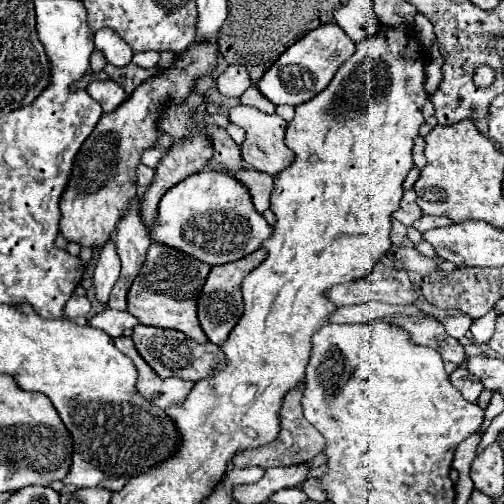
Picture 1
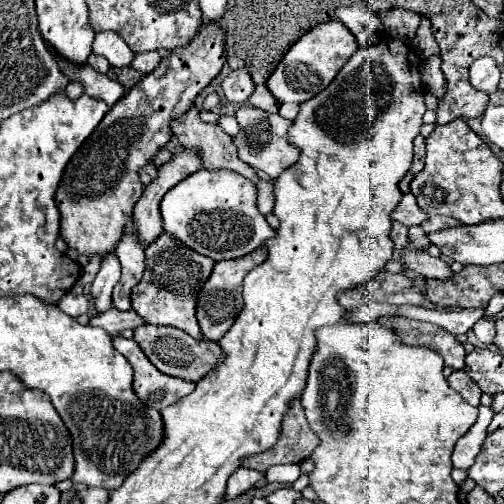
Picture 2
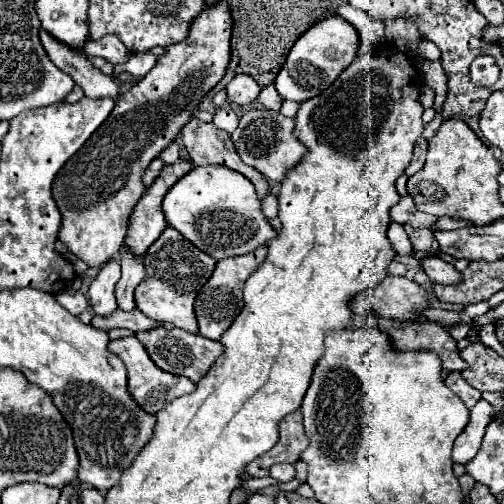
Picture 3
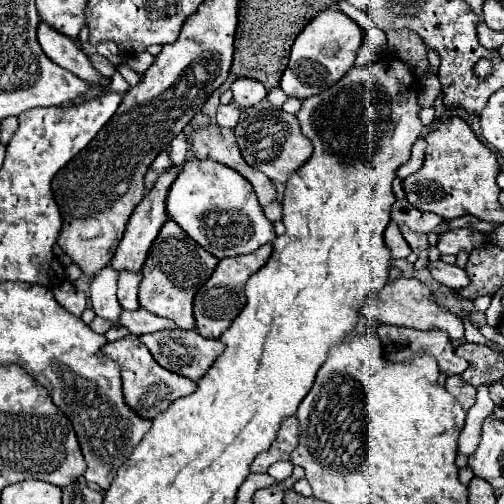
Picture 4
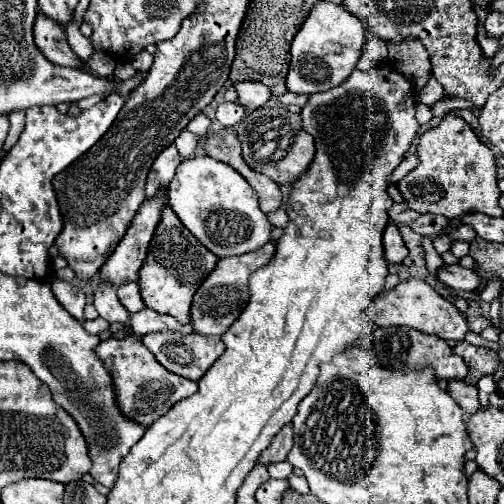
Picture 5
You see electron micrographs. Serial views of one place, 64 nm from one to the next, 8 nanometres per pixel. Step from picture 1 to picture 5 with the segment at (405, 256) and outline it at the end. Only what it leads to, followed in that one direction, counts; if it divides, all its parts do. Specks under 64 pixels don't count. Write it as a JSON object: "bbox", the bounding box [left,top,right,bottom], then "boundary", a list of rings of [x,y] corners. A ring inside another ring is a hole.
{"bbox":[438,264,482,292],"boundary":[[[444,264],[444,268],[438,270],[438,278],[446,286],[454,290],[464,290],[464,292],[474,292],[482,282],[482,278],[474,270],[466,270],[460,264],[454,264],[454,266]]]}

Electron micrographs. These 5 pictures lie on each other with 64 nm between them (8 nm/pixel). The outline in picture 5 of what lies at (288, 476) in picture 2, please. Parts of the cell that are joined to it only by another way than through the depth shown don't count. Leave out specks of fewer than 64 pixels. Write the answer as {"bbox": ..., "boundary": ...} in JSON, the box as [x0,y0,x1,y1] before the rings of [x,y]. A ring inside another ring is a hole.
{"bbox":[268,462,292,478],"boundary":[[[276,462],[276,464],[270,464],[268,472],[270,472],[272,478],[288,478],[288,476],[292,474],[292,464],[288,464],[288,462]]]}

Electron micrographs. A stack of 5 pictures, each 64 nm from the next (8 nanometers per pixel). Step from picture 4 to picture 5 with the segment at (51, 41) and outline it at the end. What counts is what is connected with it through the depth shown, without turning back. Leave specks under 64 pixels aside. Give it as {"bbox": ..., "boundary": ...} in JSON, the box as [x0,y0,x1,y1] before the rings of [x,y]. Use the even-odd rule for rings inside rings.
{"bbox":[34,10,84,68],"boundary":[[[40,10],[34,20],[34,42],[40,48],[40,52],[52,60],[52,64],[64,64],[70,68],[84,68],[84,64],[76,58],[76,54],[70,50],[66,42],[64,28],[56,24],[52,18],[44,16]]]}

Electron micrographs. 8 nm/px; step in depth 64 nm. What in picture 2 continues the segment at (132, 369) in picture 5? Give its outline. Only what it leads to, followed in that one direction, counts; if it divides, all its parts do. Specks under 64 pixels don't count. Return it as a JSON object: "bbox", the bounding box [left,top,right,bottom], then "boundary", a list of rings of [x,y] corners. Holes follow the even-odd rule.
{"bbox":[114,336,196,410],"boundary":[[[114,336],[114,348],[134,368],[132,388],[134,388],[136,396],[154,410],[162,410],[162,408],[174,404],[176,400],[188,396],[196,388],[194,382],[166,376],[160,370],[156,372],[154,364],[144,356],[144,352],[138,348],[136,340],[132,340],[132,338],[128,340],[128,338]]]}

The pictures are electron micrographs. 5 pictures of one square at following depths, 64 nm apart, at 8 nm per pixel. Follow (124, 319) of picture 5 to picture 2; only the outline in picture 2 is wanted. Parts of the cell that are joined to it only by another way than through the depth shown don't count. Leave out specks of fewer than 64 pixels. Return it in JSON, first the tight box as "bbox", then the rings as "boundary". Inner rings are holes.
{"bbox":[90,254,120,312],"boundary":[[[114,254],[106,256],[102,260],[100,272],[96,274],[96,278],[92,282],[92,288],[90,288],[94,308],[98,312],[106,312],[106,310],[112,308],[112,290],[114,290],[114,284],[118,280],[120,280],[120,262]]]}

